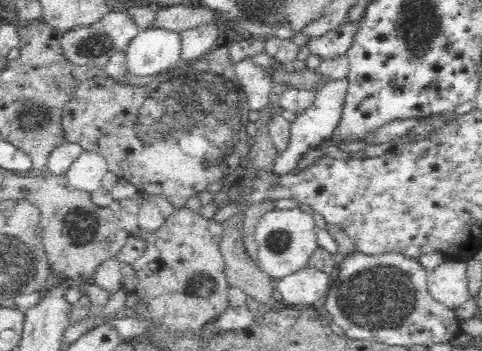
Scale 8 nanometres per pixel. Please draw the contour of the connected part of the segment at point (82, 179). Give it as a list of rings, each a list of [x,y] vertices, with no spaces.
[[[83,151],[64,176],[74,189],[92,192],[101,187],[107,172],[108,166],[102,156]]]

